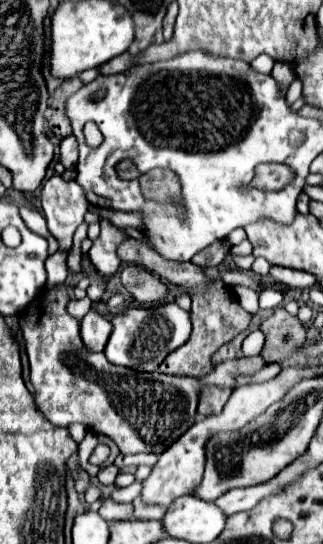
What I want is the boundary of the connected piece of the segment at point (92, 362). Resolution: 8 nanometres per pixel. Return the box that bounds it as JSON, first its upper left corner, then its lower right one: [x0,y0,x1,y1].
[19,286,266,454]

